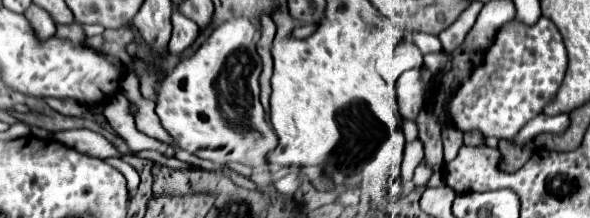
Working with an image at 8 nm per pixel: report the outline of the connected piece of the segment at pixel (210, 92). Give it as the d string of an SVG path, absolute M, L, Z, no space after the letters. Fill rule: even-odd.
M230 18L230 22L222 22L220 26L212 28L200 48L192 52L192 56L182 58L174 72L170 72L160 82L156 114L178 148L198 158L212 160L216 164L242 162L252 168L266 166L266 154L278 144L278 138L272 126L264 120L264 110L258 98L258 78L262 72L262 60L256 52L256 34L258 28L254 22L250 22L250 18Z

